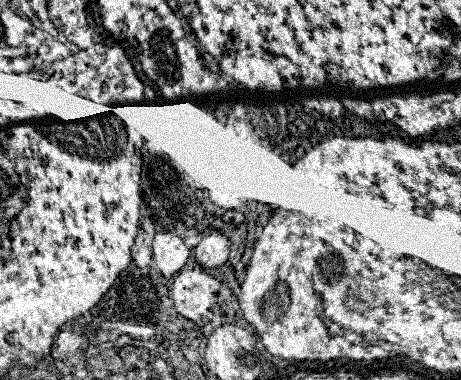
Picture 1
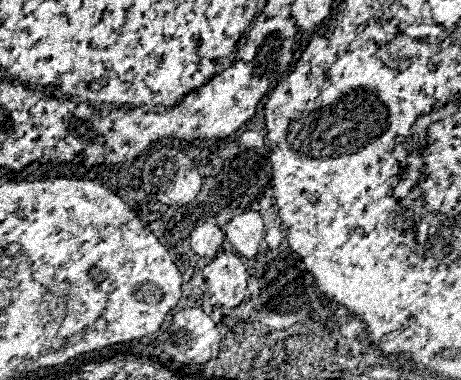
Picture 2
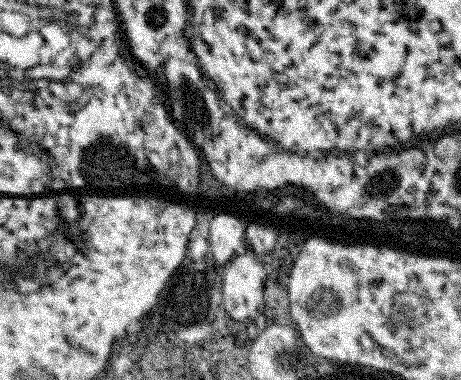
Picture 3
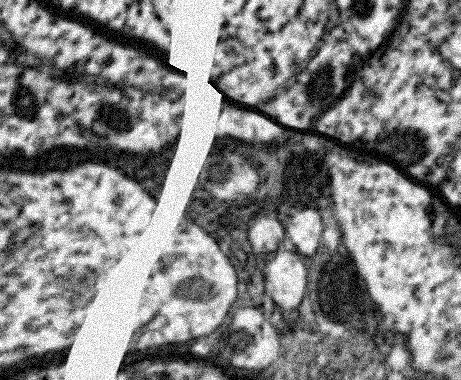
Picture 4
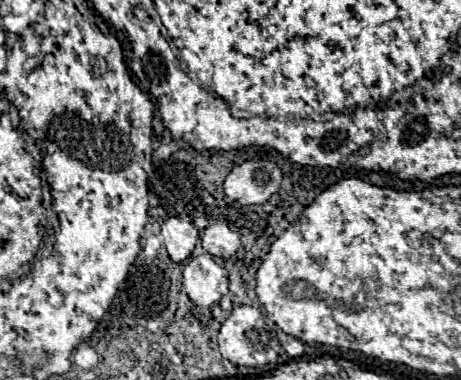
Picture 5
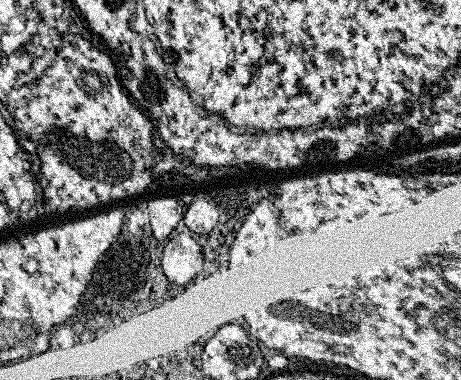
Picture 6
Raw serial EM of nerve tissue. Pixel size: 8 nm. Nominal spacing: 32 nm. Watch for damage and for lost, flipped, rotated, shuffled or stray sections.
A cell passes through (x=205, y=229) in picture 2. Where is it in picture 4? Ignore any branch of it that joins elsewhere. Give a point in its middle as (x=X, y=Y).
(x=265, y=233)

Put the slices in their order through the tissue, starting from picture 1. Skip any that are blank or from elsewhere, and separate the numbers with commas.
1, 2, 3, 4, 5, 6

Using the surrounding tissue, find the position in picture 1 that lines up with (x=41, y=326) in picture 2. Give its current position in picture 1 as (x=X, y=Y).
(x=385, y=316)

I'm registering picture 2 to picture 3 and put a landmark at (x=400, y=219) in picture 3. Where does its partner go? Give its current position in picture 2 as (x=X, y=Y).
(x=72, y=164)

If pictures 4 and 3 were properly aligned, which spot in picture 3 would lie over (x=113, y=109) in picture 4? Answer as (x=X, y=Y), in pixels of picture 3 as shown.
(x=379, y=178)

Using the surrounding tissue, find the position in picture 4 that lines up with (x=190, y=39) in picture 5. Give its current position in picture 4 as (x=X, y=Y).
(x=288, y=57)

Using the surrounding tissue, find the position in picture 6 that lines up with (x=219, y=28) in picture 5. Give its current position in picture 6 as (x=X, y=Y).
(x=216, y=37)

